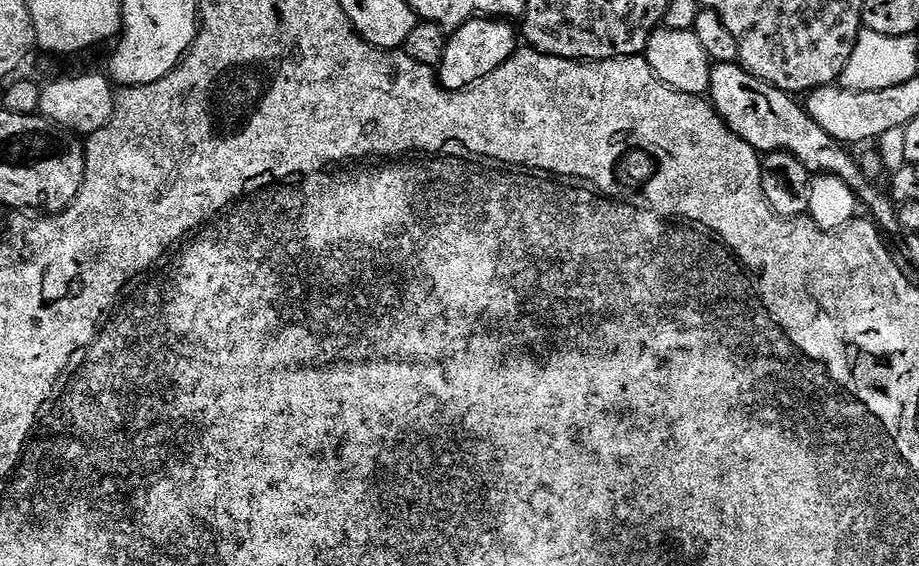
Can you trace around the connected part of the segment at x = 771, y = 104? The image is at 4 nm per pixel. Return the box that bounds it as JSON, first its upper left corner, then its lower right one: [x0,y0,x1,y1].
[706,63,900,233]

